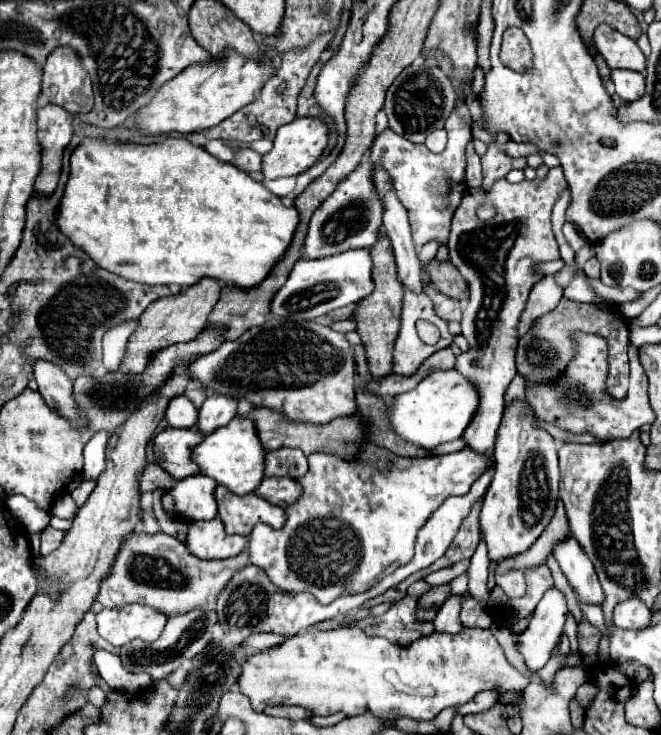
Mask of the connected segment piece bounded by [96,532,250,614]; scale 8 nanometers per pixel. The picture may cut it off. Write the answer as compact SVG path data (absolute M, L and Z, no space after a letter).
M164 532L158 534L130 534L120 546L112 574L102 580L96 602L104 608L120 608L132 602L152 606L170 614L174 610L186 612L206 602L206 596L220 594L228 580L248 564L248 552L242 552L226 560L198 560L188 548L174 536Z

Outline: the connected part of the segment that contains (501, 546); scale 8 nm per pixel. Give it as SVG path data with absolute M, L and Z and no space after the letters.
M514 402L504 410L496 438L496 472L484 494L480 530L488 546L490 562L500 562L526 552L548 526L558 502L558 454L556 440L532 426L534 416L524 402Z

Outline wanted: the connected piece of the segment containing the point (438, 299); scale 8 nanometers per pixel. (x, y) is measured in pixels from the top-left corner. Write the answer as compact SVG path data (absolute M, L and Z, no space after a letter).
M424 286L424 294L428 294L432 298L436 314L442 320L460 320L462 318L462 310L460 310L460 302L458 300L436 292L432 286Z

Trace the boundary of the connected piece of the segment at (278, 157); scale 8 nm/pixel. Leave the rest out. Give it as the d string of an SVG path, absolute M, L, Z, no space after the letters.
M312 116L296 118L290 124L282 126L274 138L274 148L264 156L264 162L262 162L264 178L274 180L282 176L298 176L304 170L308 170L322 156L328 144L328 132L330 128L320 118L312 118Z

